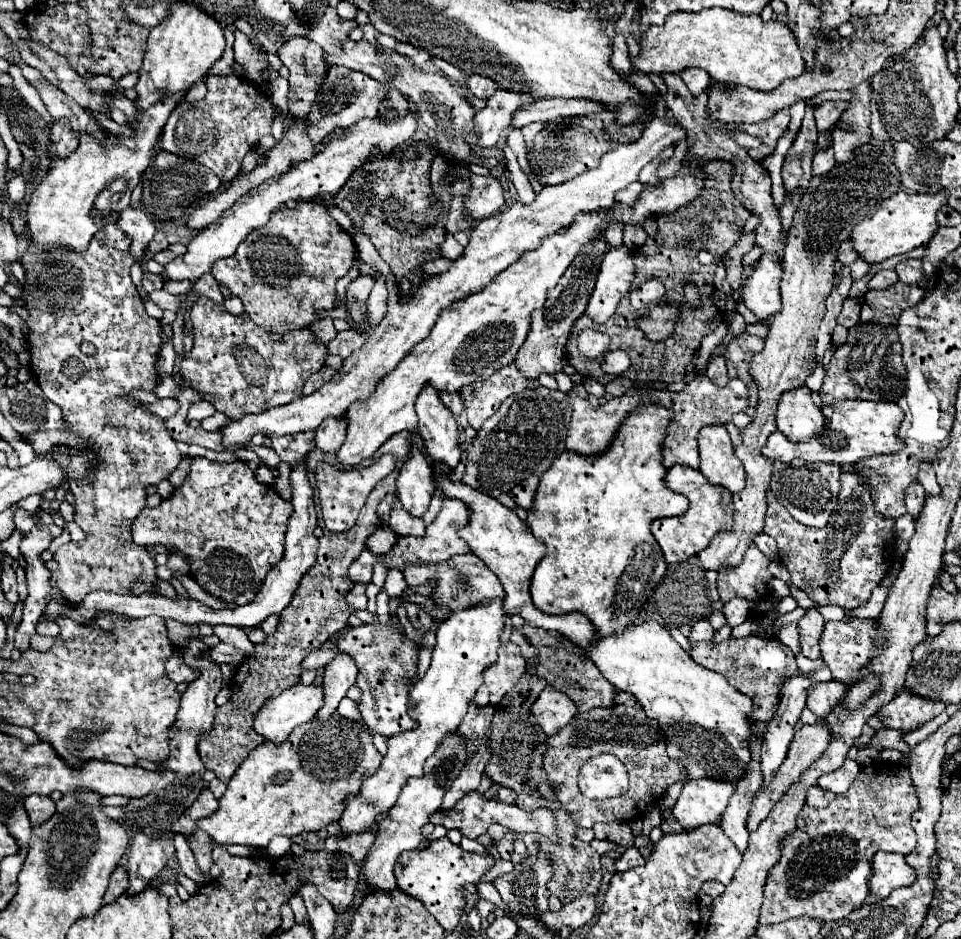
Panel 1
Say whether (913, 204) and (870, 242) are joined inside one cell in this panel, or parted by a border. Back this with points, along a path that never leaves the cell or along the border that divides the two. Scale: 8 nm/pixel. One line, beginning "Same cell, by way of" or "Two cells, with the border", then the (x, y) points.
Same cell, by way of (874, 245)

